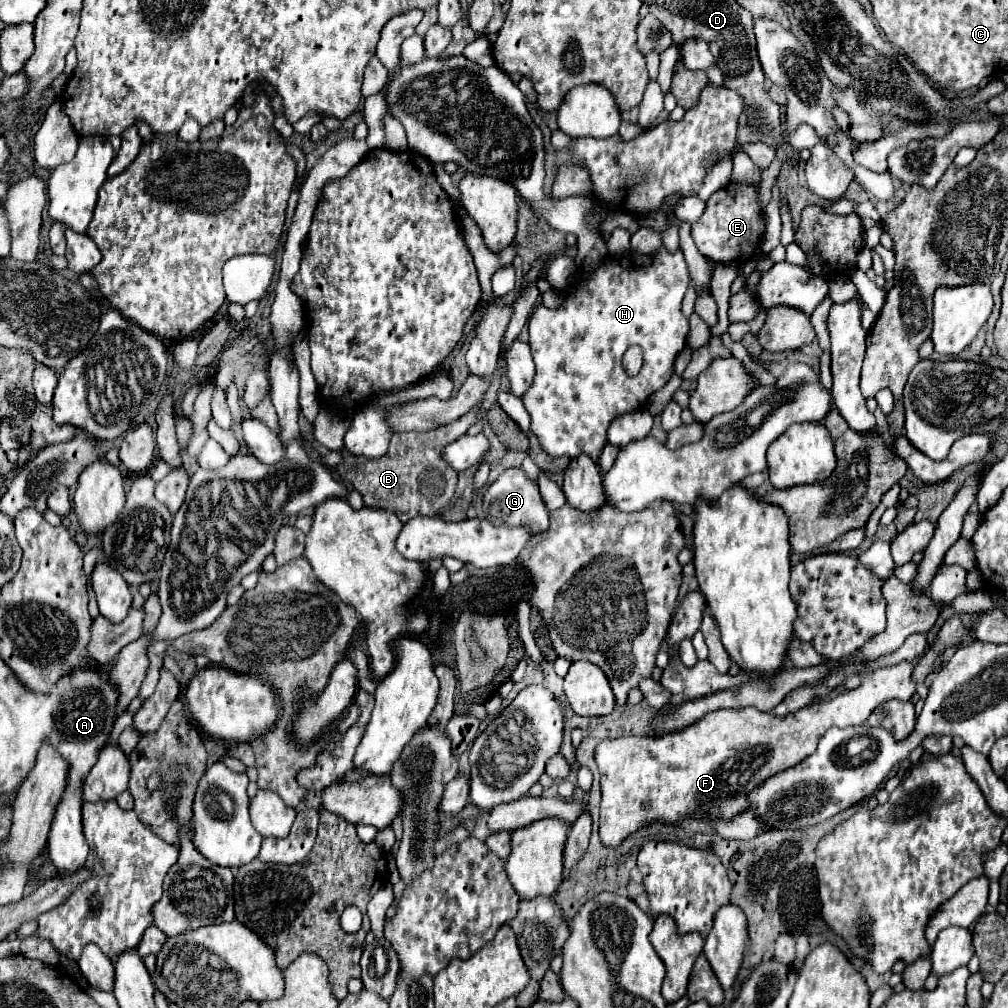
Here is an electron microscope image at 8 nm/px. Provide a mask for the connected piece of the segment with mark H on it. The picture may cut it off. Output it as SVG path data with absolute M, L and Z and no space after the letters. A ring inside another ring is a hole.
M662 247L654 255L630 253L620 259L612 257L610 261L604 261L586 281L576 279L572 293L566 297L562 307L546 309L544 305L538 305L534 309L528 321L528 331L536 377L522 401L530 415L530 433L538 437L542 449L550 457L576 457L586 453L598 461L606 443L610 421L622 413L644 407L650 395L668 383L674 359L686 345L688 321L682 315L682 299L688 289L690 271L682 251L668 253ZM632 345L640 345L644 351L644 365L634 377L630 377L622 365L622 357Z

